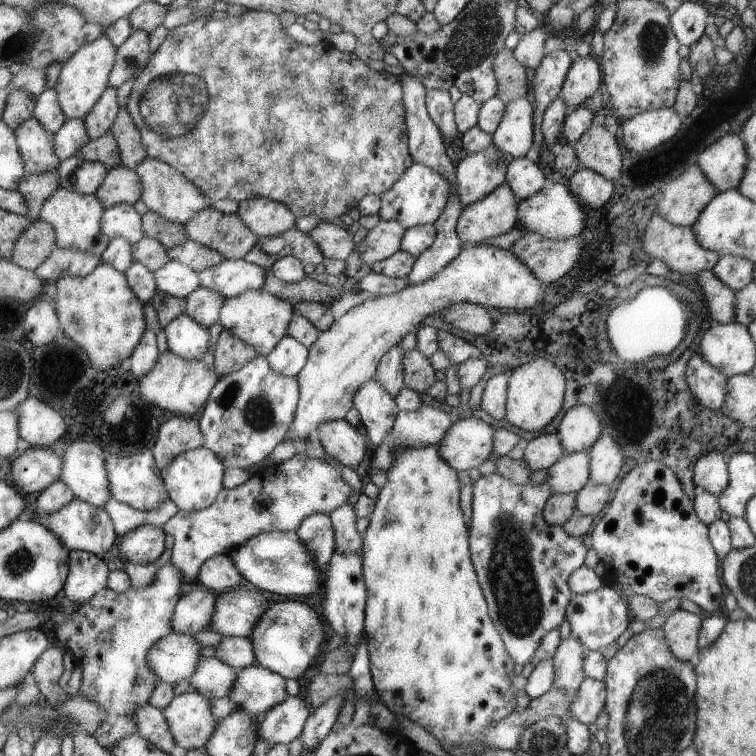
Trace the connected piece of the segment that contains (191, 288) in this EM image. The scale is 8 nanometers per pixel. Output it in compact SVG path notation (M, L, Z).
M169 260L166 265L155 270L157 290L164 294L185 299L201 286L200 273L193 267Z

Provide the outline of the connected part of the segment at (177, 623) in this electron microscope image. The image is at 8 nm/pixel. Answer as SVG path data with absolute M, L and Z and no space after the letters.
M198 583L192 586L188 594L182 596L176 606L174 620L172 622L174 632L194 636L198 631L207 629L208 626L210 626L210 621L214 612L216 597L217 595L211 593Z

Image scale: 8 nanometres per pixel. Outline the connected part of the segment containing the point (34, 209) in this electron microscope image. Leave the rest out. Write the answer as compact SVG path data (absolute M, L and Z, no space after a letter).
M57 168L51 173L30 174L19 182L17 189L25 198L27 204L26 216L33 223L39 220L40 209L46 204L48 198L52 196L60 187Z

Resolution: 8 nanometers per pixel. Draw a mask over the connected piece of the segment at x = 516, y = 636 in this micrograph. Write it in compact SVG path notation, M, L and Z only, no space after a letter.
M498 473L482 475L474 482L472 517L468 528L472 564L494 626L502 637L506 652L516 664L535 662L543 637L558 629L567 618L566 612L574 596L568 580L584 564L584 556L588 552L580 537L566 534L562 527L550 526L543 517L543 510L551 496L551 488L546 483L520 485Z

